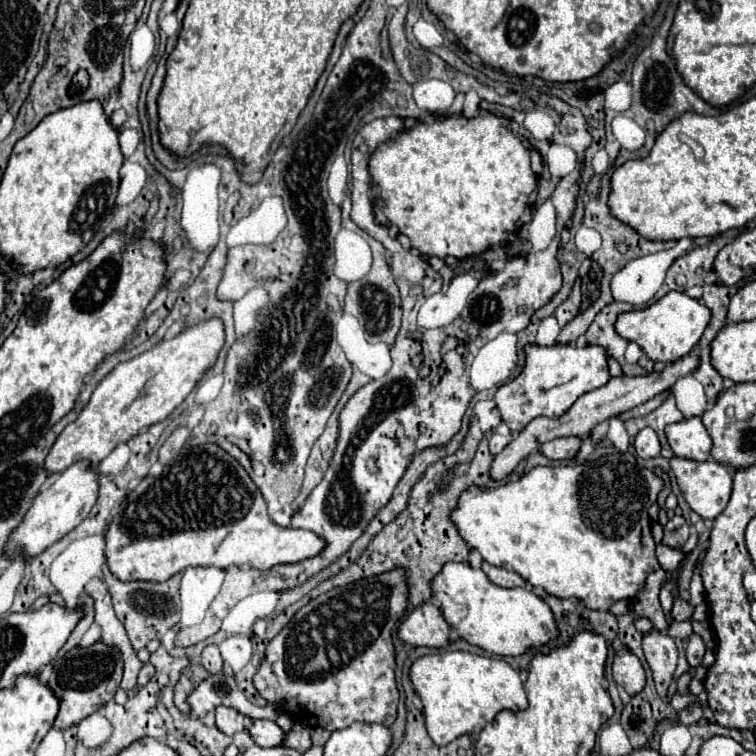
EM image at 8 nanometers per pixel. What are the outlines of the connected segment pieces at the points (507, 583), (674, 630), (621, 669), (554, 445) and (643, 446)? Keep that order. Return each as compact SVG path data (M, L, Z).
M483 561L483 571L495 585L501 585L501 587L525 587L525 581L523 581L523 577L519 573L507 571L503 567L489 565L487 561Z
M681 621L681 623L669 623L669 629L667 629L667 635L673 637L673 639L679 639L683 641L685 637L689 637L689 633L693 633L691 629L691 621Z
M631 649L617 651L613 657L613 679L623 683L623 689L633 695L645 687L645 669Z
M559 437L559 439L551 439L547 443L541 445L541 453L547 455L549 459L561 461L561 459L573 459L575 453L581 447L581 439L579 437Z
M645 427L645 429L641 429L641 431L637 433L633 445L635 445L635 451L637 451L637 455L639 455L641 459L653 459L653 457L657 457L659 451L661 451L661 445L659 445L659 439L657 439L655 431L649 429L649 427Z

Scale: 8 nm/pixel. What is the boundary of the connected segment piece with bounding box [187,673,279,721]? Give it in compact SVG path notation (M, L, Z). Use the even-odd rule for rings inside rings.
M225 673L209 675L207 679L199 681L199 685L187 695L187 703L191 707L189 717L197 717L197 719L213 713L217 705L233 707L233 709L241 711L243 715L247 715L251 719L271 719L271 721L275 721L277 715L279 715L275 705L257 707L251 701L247 701L247 697L237 689L235 677L225 675Z

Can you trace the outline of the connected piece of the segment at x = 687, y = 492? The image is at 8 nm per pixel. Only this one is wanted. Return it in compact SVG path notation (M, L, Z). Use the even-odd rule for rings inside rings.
M673 457L669 461L675 477L677 477L677 483L679 483L679 489L685 497L685 501L689 503L689 507L699 513L703 519L715 519L727 505L729 501L729 493L733 489L733 477L731 473L727 471L725 465L709 459L709 461L693 461L693 459L681 459L681 457Z

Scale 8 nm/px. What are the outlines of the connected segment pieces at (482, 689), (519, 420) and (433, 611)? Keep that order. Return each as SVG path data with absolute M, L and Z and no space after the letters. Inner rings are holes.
M441 651L415 659L409 669L411 683L423 701L427 733L435 745L479 733L501 709L525 709L527 697L519 673L503 659L467 651Z
M525 345L525 367L523 371L509 383L503 383L495 393L495 403L501 411L501 419L513 433L525 429L529 421L535 417L561 417L569 405L581 393L593 391L609 381L607 369L607 353L597 345L587 347L571 347L571 345Z
M425 601L417 605L397 629L397 637L407 645L425 647L445 647L449 641L449 625L441 615L435 601Z

